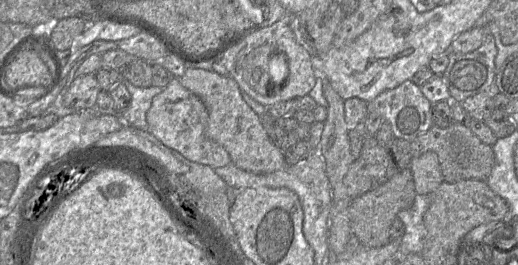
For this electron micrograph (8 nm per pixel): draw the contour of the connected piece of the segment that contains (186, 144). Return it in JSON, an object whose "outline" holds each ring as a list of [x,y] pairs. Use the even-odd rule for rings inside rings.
{"outline":[[[174,77],[163,91],[154,96],[146,114],[148,131],[164,145],[176,150],[190,161],[210,166],[224,167],[231,163],[226,149],[206,137],[208,111],[201,99],[186,89],[178,77]]]}

